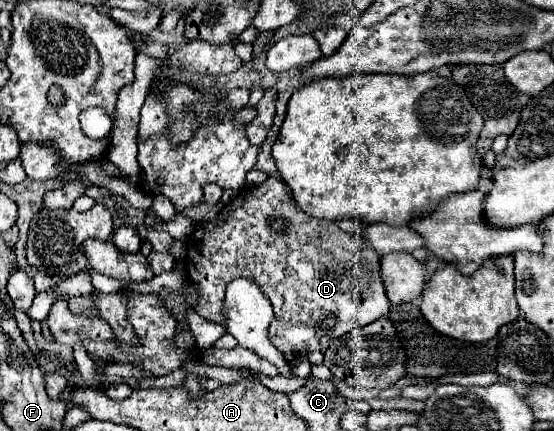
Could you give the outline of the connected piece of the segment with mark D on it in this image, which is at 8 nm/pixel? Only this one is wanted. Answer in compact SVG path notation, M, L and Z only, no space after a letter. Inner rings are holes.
M266 178L266 182L262 182L258 186L244 186L242 192L228 206L224 206L224 210L214 220L200 222L196 226L196 230L192 232L192 236L188 240L188 268L186 268L186 272L188 272L188 276L192 280L196 280L198 290L200 290L198 314L208 318L210 322L216 322L216 324L222 324L222 314L220 312L222 312L222 302L224 302L224 292L226 292L228 282L232 282L234 278L250 278L252 282L256 282L262 288L262 292L268 296L272 306L274 306L274 318L272 318L272 322L268 326L268 338L286 358L292 358L296 352L314 352L314 350L324 352L334 338L340 338L346 332L358 330L358 328L362 328L362 326L366 326L366 324L370 324L370 322L374 322L374 320L378 320L378 318L382 318L382 316L386 316L390 312L386 290L384 290L384 284L382 284L382 278L380 278L380 258L376 256L376 252L372 252L372 248L366 248L364 242L356 240L354 236L342 232L336 222L332 222L332 220L318 220L318 218L312 218L312 216L304 214L296 206L296 202L294 202L294 198L290 194L290 188L282 180L276 180L276 178ZM272 216L280 216L280 218L284 218L288 222L288 230L284 234L276 234L276 232L270 230L268 218L272 218Z

